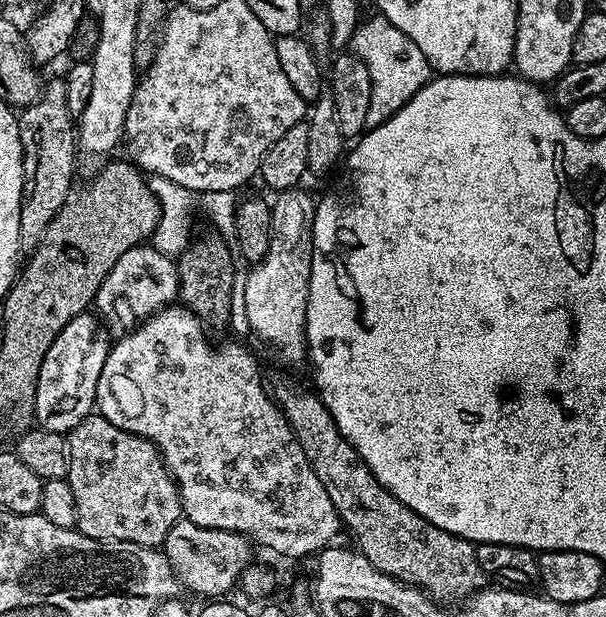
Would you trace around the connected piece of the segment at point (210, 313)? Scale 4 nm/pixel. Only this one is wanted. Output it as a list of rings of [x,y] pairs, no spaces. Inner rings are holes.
[[[209,236],[203,239],[199,245],[195,245],[186,259],[178,259],[178,297],[181,304],[194,312],[207,326],[222,325],[230,317],[230,300],[236,297],[236,281],[234,285],[234,259],[235,254],[230,254],[227,238],[216,238]]]

